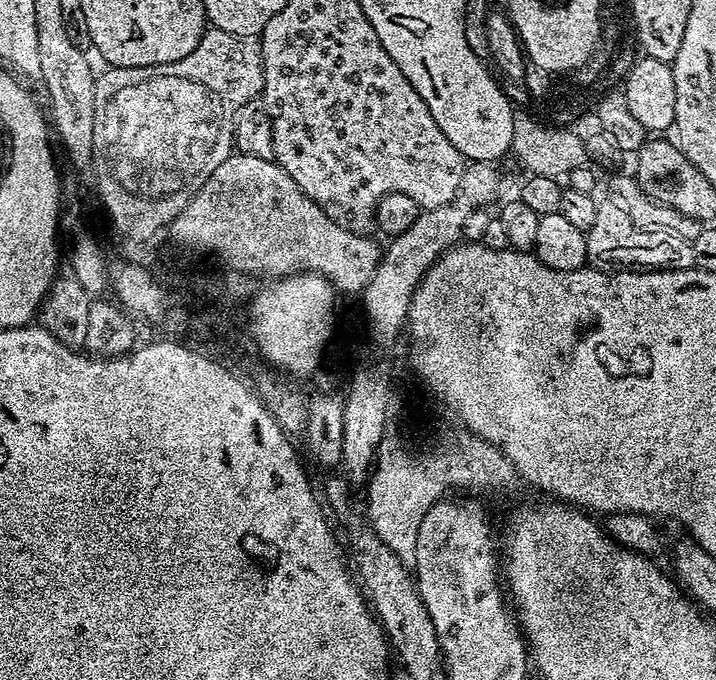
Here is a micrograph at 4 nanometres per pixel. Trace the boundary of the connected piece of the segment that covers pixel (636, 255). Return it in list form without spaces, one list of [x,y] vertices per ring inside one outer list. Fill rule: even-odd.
[[[613,202],[613,204],[597,203],[596,217],[592,223],[594,232],[600,237],[597,240],[589,238],[586,242],[586,254],[588,264],[593,268],[601,270],[632,270],[637,266],[664,266],[667,265],[672,270],[683,270],[693,267],[694,250],[691,240],[678,238],[678,234],[670,234],[663,241],[664,248],[668,251],[668,256],[655,244],[653,237],[649,233],[642,231],[628,216],[628,210],[623,204]],[[608,235],[608,237],[604,237]],[[668,260],[668,264],[666,263]]]

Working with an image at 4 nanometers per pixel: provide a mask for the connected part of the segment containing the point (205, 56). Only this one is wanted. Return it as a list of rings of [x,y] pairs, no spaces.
[[[213,27],[205,29],[198,46],[190,54],[167,64],[167,71],[195,77],[196,81],[203,78],[204,88],[216,92],[218,98],[231,99],[232,104],[240,108],[259,97],[264,90],[264,67],[259,37],[229,34]]]

